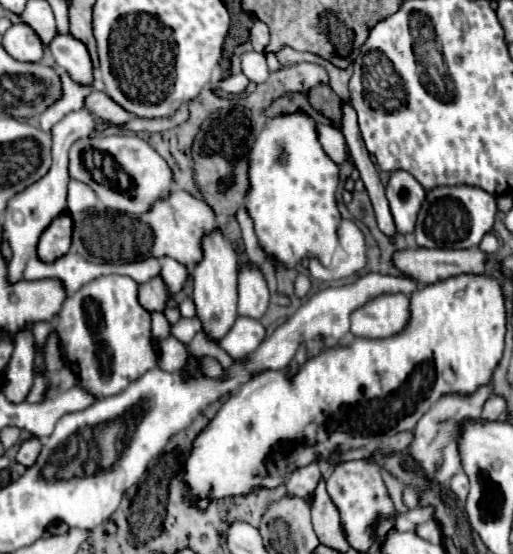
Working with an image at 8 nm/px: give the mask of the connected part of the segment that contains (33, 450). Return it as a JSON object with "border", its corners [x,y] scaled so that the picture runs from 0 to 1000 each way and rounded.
{"border":[[[62,791],[62,794],[55,794],[55,798],[47,798],[39,805],[31,834],[43,838],[43,841],[51,841],[51,845],[58,845],[74,830],[74,823],[78,823],[78,798],[70,791]]]}

